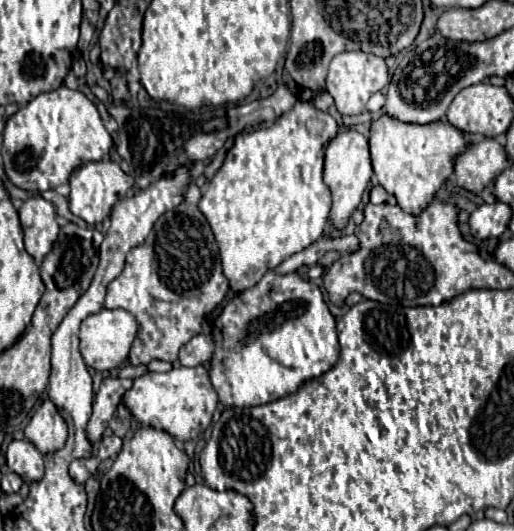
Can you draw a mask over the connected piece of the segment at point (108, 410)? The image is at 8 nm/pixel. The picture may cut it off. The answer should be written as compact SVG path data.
M103 379L97 395L95 395L95 403L93 403L93 415L89 419L87 425L87 433L89 433L89 441L99 441L109 419L113 417L115 409L121 403L123 393L133 385L131 379Z

